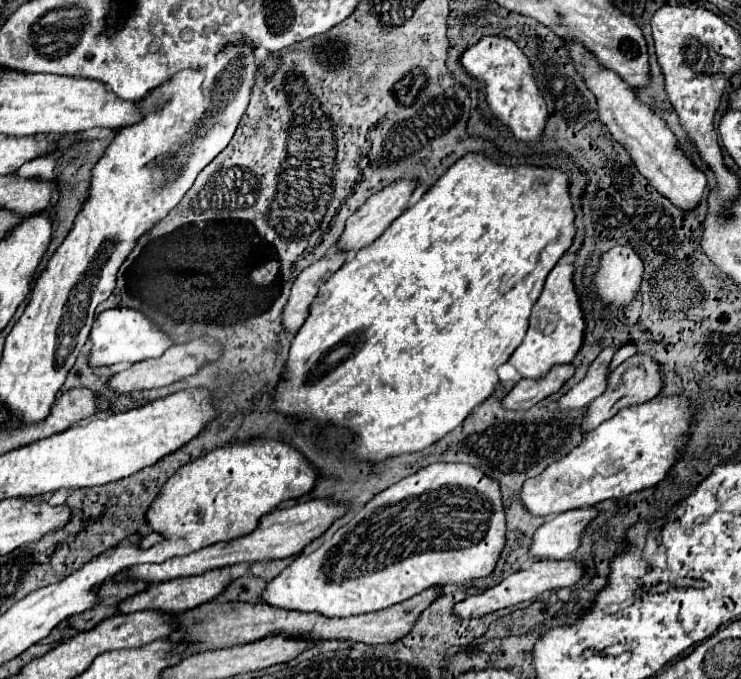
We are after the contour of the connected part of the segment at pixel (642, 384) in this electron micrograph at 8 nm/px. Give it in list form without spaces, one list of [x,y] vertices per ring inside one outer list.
[[[634,355],[630,359],[626,359],[620,367],[616,367],[610,377],[608,377],[608,387],[606,391],[588,405],[588,411],[586,411],[586,417],[582,419],[582,431],[592,431],[596,429],[602,421],[614,417],[620,409],[624,407],[632,407],[632,405],[640,405],[640,403],[646,403],[650,399],[654,399],[658,395],[662,387],[662,377],[660,377],[660,369],[658,369],[658,363],[652,361],[652,357],[648,355]]]

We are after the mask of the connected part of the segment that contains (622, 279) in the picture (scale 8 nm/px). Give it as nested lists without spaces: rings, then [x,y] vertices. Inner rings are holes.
[[[616,245],[600,255],[598,271],[592,277],[594,293],[604,305],[626,307],[638,295],[644,263],[632,247]]]

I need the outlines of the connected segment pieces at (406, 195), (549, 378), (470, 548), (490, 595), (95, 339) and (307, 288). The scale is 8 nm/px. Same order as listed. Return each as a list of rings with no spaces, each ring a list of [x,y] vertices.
[[[402,179],[402,181],[398,181],[394,187],[386,187],[386,189],[382,189],[380,193],[372,195],[372,197],[346,221],[346,229],[344,229],[344,233],[340,235],[340,239],[336,241],[338,251],[346,251],[346,253],[348,253],[348,251],[354,251],[354,253],[356,253],[356,251],[364,249],[366,245],[374,243],[374,241],[378,239],[378,235],[408,207],[408,199],[410,199],[414,187],[416,187],[414,181]]]
[[[558,365],[556,369],[550,369],[550,373],[538,381],[534,379],[520,379],[512,391],[506,393],[506,397],[502,399],[502,407],[504,409],[530,409],[534,407],[538,401],[550,397],[552,393],[556,393],[570,377],[574,375],[574,367],[572,365]]]
[[[432,463],[394,483],[370,499],[348,523],[326,537],[312,553],[302,553],[264,591],[264,601],[296,611],[316,611],[326,617],[350,617],[402,603],[424,589],[480,579],[492,573],[506,541],[506,521],[498,481],[464,463]]]
[[[568,559],[568,561],[534,561],[530,567],[526,567],[524,571],[516,571],[510,577],[506,577],[502,583],[486,589],[480,595],[472,595],[466,597],[464,601],[456,603],[452,613],[458,619],[472,619],[472,617],[482,617],[486,613],[492,613],[496,609],[504,609],[522,601],[530,601],[534,597],[538,597],[540,593],[548,591],[548,589],[558,589],[558,587],[572,587],[578,579],[582,577],[582,565],[578,565],[576,561]]]
[[[108,309],[96,317],[96,323],[90,331],[92,349],[88,351],[90,367],[110,367],[116,363],[136,363],[150,357],[160,357],[172,341],[142,313],[134,309]]]
[[[328,253],[296,277],[290,289],[290,297],[282,309],[282,327],[286,333],[294,335],[302,327],[308,307],[318,293],[318,287],[328,281],[344,265],[344,261],[346,253]]]

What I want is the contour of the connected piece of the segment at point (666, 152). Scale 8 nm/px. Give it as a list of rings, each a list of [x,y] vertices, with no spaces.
[[[564,37],[564,41],[566,41],[566,47],[572,51],[576,69],[584,75],[586,85],[598,99],[598,107],[600,107],[598,113],[600,113],[602,123],[610,129],[616,141],[622,141],[622,145],[628,147],[638,171],[652,183],[652,187],[658,193],[668,197],[674,205],[686,211],[694,209],[704,197],[706,177],[692,165],[690,159],[684,157],[680,149],[676,149],[676,137],[666,127],[666,123],[634,97],[628,83],[624,83],[614,71],[604,69],[596,61],[596,57],[582,47],[582,43],[572,41],[568,37]]]

